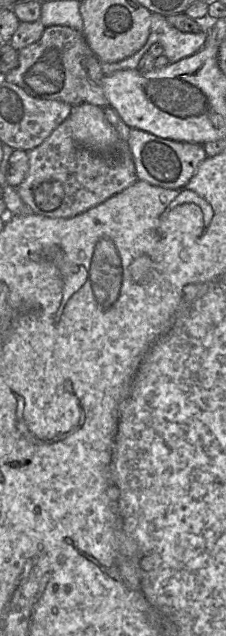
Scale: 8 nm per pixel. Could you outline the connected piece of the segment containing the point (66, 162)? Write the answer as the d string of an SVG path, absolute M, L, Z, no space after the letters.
M110 106L103 110L106 118L119 134L118 151L100 154L79 145L73 139L67 119L42 144L26 151L29 157L29 170L16 189L20 198L34 214L50 218L72 218L105 202L138 180L128 145L131 128Z

